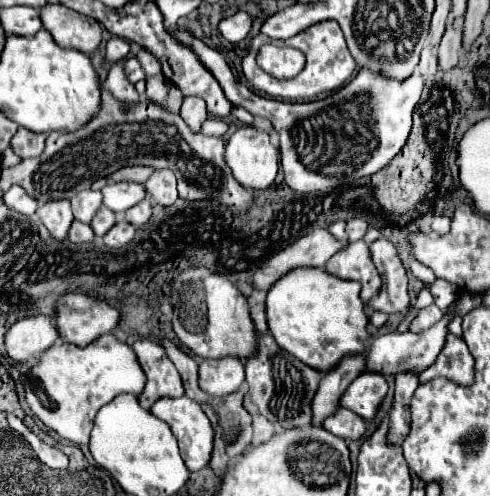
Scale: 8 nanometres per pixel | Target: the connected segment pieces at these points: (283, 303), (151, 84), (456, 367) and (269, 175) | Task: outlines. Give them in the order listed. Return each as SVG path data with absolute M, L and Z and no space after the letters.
M299 268L297 272L291 272L289 276L283 276L267 294L267 320L269 320L269 330L275 336L277 344L301 360L303 364L309 364L313 370L319 372L329 372L333 370L341 358L345 356L355 356L365 352L365 342L371 338L367 332L369 326L369 316L365 314L365 304L359 296L361 284L359 282L345 282L337 276L327 274L325 270L319 268Z
M157 74L157 76L147 78L147 98L153 100L155 104L163 104L165 98L167 98L169 86L171 86L171 82L165 80L163 74Z
M447 334L447 342L437 356L435 364L425 370L425 374L419 376L419 384L425 384L431 378L447 376L453 378L459 384L471 384L473 382L473 356L467 350L467 344L463 338L455 334Z
M241 126L225 144L225 162L247 188L269 188L277 176L279 158L267 132Z

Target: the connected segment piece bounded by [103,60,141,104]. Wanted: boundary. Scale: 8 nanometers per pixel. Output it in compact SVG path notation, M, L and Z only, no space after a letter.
M123 60L115 62L103 82L103 88L109 88L113 92L113 96L117 96L123 104L133 104L137 100L141 100L141 96L137 94L135 86L127 80L125 70L123 70Z

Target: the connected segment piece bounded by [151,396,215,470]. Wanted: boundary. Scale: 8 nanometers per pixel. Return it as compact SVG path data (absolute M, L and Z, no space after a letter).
M181 396L177 400L171 400L171 398L165 398L165 400L159 400L151 412L161 418L163 422L169 424L171 432L175 434L175 438L179 440L179 450L181 450L181 458L185 462L185 466L189 470L201 470L209 464L211 460L211 452L213 452L213 426L209 422L209 418L205 416L205 412L201 410L201 406L193 400L189 400L187 396Z

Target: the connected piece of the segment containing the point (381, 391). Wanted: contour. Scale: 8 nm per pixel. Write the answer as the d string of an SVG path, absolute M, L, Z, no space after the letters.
M377 374L357 376L341 398L341 406L359 414L365 420L373 420L383 398L387 396L387 380Z

